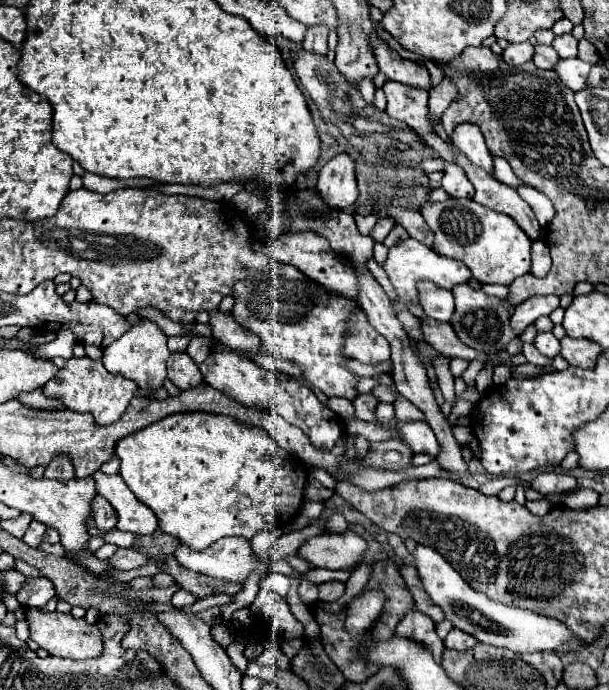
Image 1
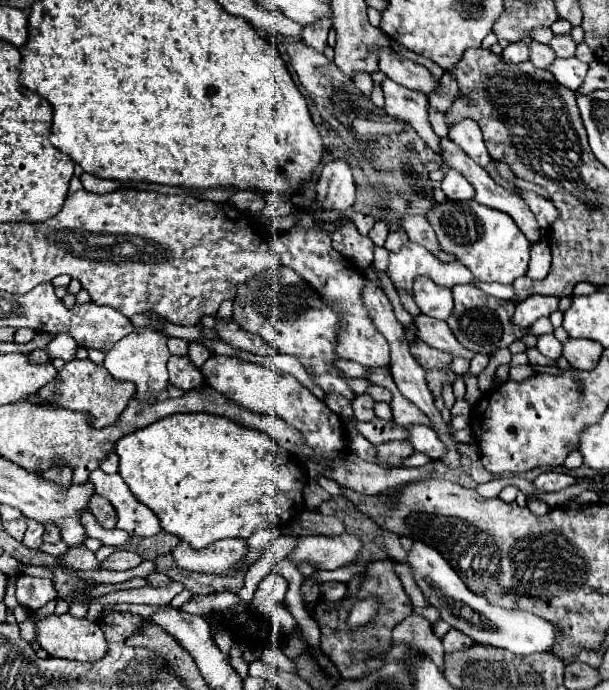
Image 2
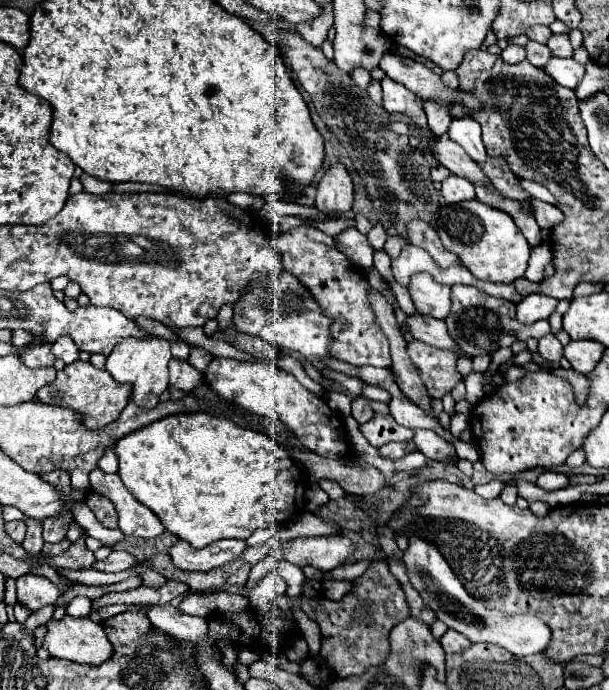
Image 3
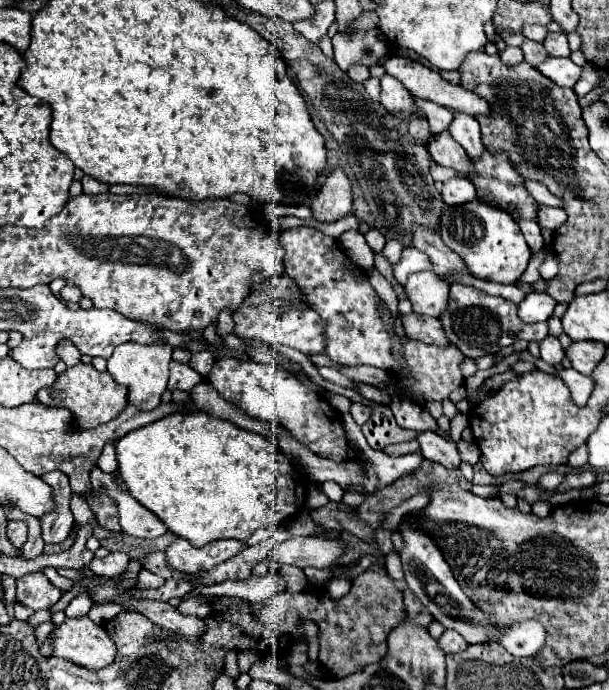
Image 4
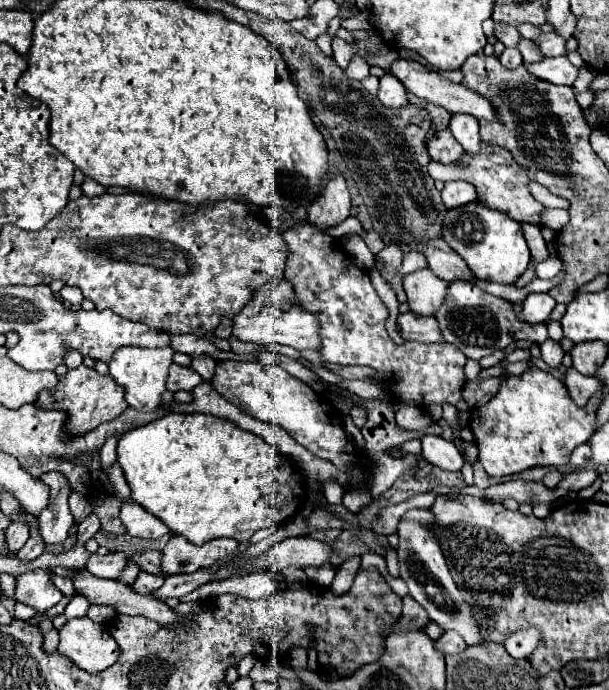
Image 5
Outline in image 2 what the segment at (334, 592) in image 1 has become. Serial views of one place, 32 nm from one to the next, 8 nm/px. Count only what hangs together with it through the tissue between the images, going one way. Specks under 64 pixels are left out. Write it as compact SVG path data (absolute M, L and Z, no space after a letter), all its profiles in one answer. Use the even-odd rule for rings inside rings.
M326 582L326 584L320 586L320 594L322 594L324 600L338 602L346 594L346 584L342 584L342 582Z

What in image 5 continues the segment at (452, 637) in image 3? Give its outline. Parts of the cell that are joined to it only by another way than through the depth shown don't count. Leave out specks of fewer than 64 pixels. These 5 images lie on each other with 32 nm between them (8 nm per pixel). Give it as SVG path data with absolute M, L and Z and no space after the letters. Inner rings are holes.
M446 630L438 640L436 640L436 648L442 652L442 654L458 654L466 648L466 642L462 640L462 636L458 632L452 632L452 630Z

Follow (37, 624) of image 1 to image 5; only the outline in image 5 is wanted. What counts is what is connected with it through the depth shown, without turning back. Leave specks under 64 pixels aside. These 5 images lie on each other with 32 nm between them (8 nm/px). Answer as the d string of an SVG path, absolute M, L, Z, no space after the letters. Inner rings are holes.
M88 616L68 620L58 630L58 638L56 652L92 674L112 666L118 658L118 644L102 624L92 622Z

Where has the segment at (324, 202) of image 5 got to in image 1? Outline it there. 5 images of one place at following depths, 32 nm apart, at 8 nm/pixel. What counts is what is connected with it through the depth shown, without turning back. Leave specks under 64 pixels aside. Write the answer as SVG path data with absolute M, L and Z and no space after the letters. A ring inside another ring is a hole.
M338 152L332 160L328 160L320 174L316 190L334 208L350 208L358 198L356 188L356 162L348 152Z

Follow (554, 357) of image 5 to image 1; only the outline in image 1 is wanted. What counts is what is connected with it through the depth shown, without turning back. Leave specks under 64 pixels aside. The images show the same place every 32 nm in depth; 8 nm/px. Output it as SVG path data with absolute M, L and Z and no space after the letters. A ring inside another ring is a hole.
M538 332L538 336L534 338L534 346L548 358L554 358L560 352L560 342L552 332Z

